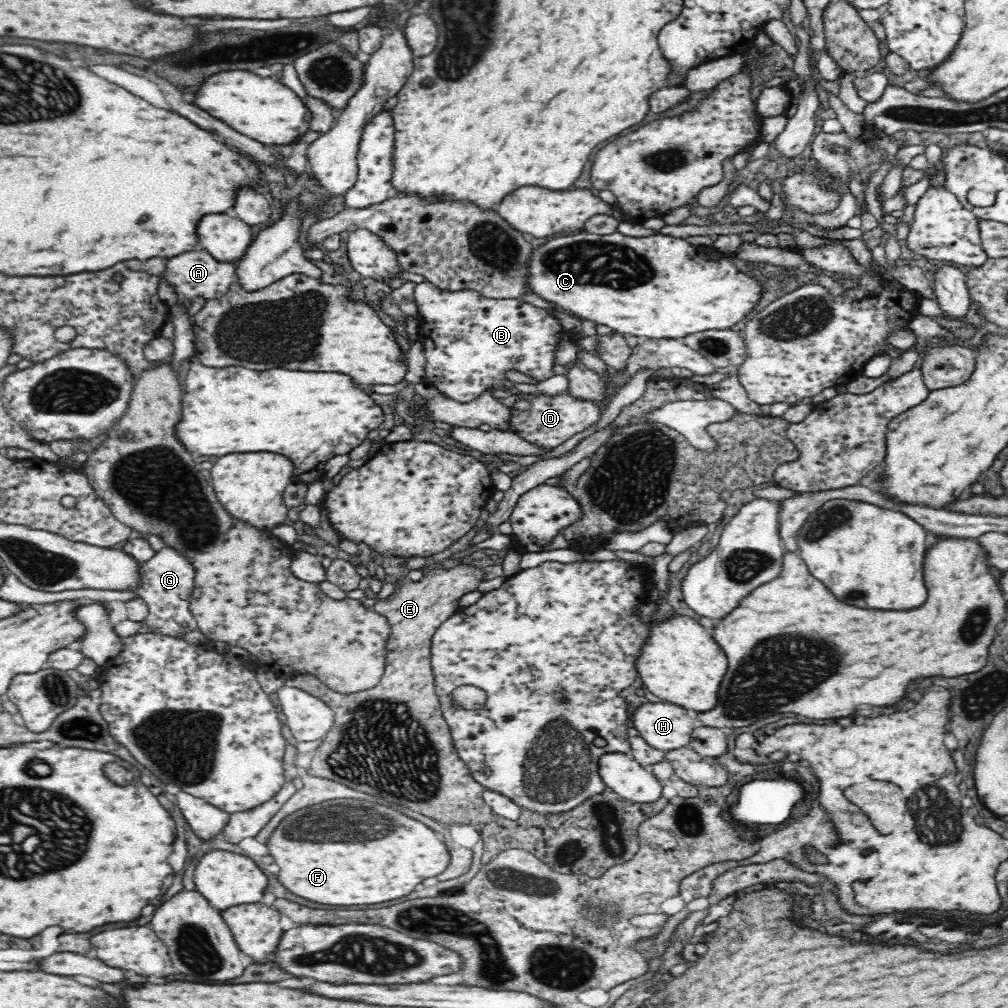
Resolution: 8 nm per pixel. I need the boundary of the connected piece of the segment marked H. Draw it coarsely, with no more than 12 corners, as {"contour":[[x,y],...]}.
{"contour":[[646,702],[630,726],[652,748],[687,747],[698,723],[686,709]]}

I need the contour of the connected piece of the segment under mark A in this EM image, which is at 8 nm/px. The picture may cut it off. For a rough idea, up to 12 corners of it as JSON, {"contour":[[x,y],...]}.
{"contour":[[195,248],[168,259],[162,277],[179,302],[222,296],[237,263]]}

